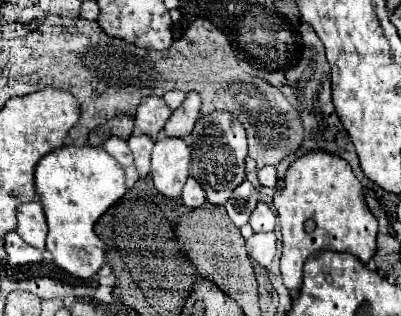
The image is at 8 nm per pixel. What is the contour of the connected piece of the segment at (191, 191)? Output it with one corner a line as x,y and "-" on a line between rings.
188,178
188,182
184,184
184,190
182,190
182,200
188,208
200,208
204,202
206,202
206,196
204,196
204,188
202,184
196,180
196,178

